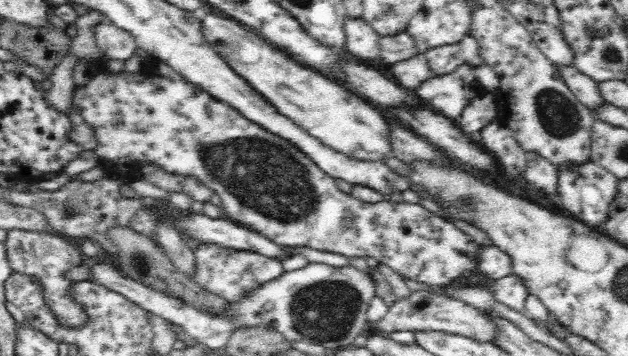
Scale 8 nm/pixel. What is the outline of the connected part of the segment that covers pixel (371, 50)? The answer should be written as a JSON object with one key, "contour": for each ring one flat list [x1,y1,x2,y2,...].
{"contour":[[347,18,344,30,346,31,346,46,344,50,362,60,378,60,380,53,379,34,362,18]]}

